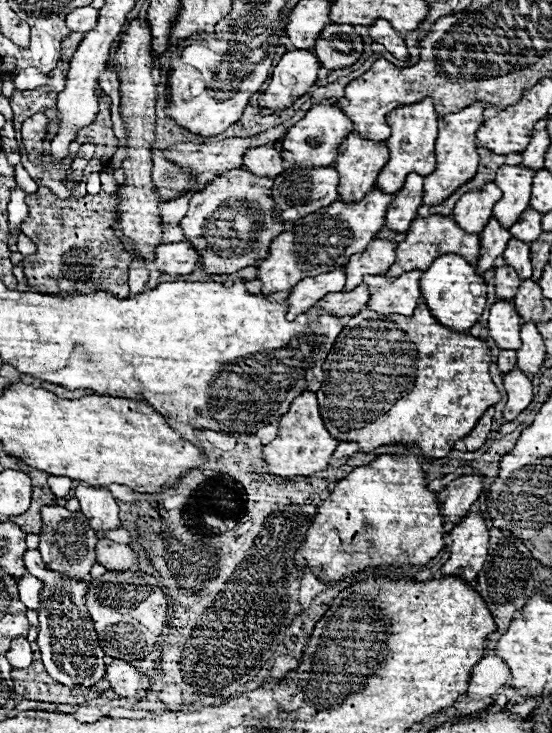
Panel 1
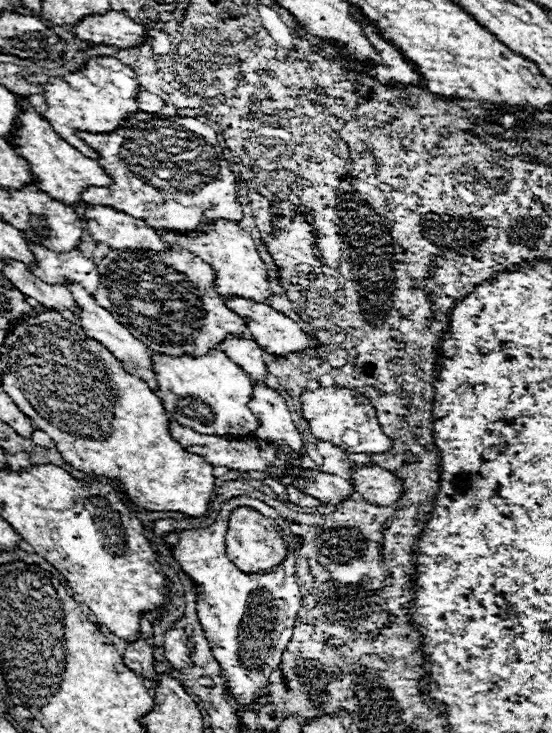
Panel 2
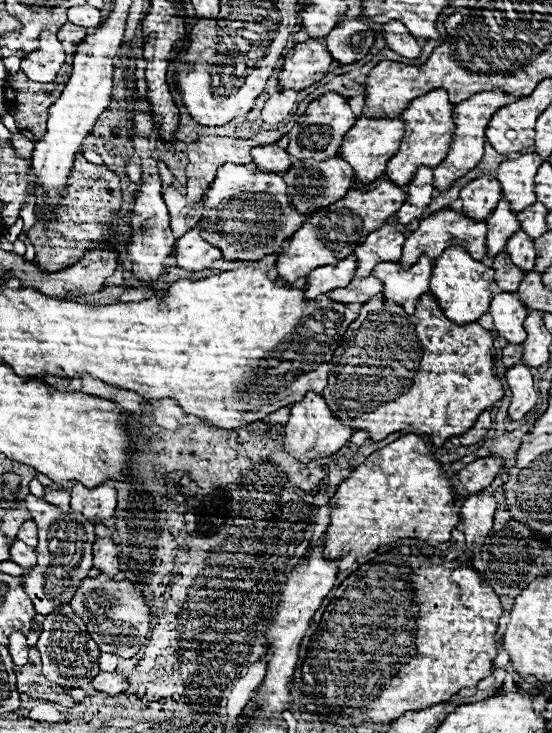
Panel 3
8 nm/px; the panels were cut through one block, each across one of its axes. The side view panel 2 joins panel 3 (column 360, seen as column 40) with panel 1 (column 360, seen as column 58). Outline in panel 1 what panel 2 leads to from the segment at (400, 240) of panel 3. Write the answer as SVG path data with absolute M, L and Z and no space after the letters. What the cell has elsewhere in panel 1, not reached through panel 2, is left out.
M372 240L368 244L368 248L360 254L350 256L348 264L344 264L344 272L346 272L346 284L344 284L344 292L348 292L348 288L356 288L356 284L362 284L362 276L364 274L380 274L380 272L388 272L388 268L392 266L396 244L392 244L390 240Z

